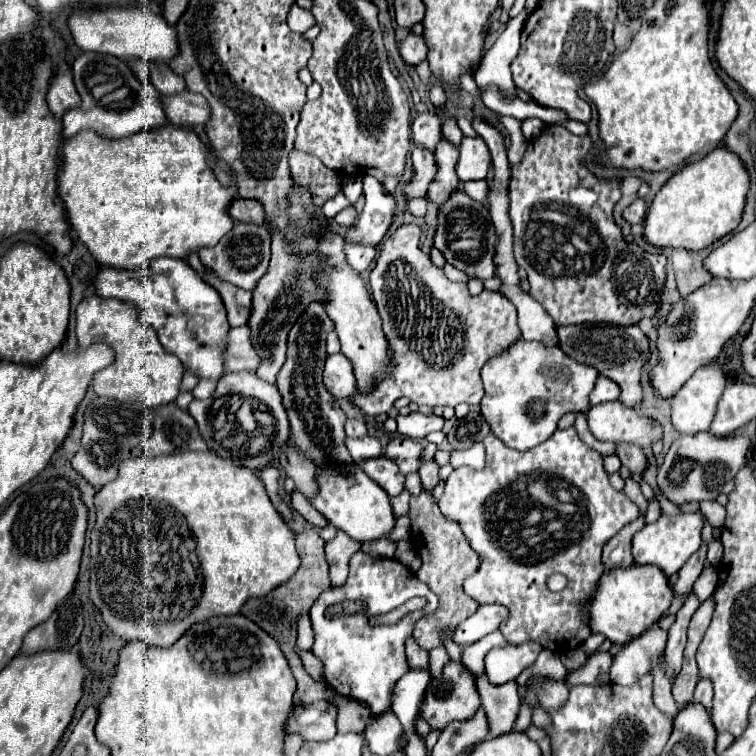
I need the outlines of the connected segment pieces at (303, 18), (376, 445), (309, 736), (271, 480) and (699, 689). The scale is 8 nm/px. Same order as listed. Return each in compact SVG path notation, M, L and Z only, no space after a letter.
M294 4L294 8L290 10L290 16L288 16L288 24L290 28L296 32L296 30L308 30L312 28L316 22L314 22L314 16L308 12L308 10L302 10Z
M366 434L362 438L348 438L346 436L344 442L346 442L346 448L352 454L352 458L358 462L368 460L368 458L376 458L382 454L380 440L376 436L370 436L370 434Z
M326 700L314 706L316 718L312 724L298 724L290 720L286 734L300 734L306 742L324 742L336 734L336 708L330 706Z
M268 464L260 472L262 472L260 478L266 484L266 492L268 492L270 500L272 500L272 504L274 504L274 508L288 520L292 516L292 512L288 510L288 506L282 500L282 496L278 494L278 482L280 482L280 468L278 468L278 464Z
M700 680L694 692L694 702L702 704L704 710L710 714L712 712L712 684L710 680Z

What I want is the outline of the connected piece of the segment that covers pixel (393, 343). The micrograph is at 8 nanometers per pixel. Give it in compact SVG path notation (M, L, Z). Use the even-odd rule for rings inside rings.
M400 226L394 230L386 242L380 248L380 254L376 258L376 268L370 272L370 286L372 286L372 296L378 308L378 314L382 318L382 330L388 340L388 350L392 354L392 362L396 362L396 368L392 374L386 378L388 384L372 384L366 392L356 392L348 398L350 404L358 406L364 414L376 416L382 412L388 412L394 402L402 396L410 398L418 406L428 406L428 408L444 408L444 406L458 406L458 404L468 404L468 406L478 406L482 396L484 396L484 386L480 380L480 370L482 366L506 352L510 346L514 346L520 340L520 328L516 324L516 312L514 304L506 300L500 292L482 292L480 296L472 296L468 292L466 282L450 282L440 268L436 268L428 254L424 254L418 248L420 240L420 228L418 226Z

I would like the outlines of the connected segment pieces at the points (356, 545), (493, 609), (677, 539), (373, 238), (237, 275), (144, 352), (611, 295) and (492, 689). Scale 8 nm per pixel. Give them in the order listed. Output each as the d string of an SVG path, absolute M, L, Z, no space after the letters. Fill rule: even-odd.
M338 530L336 536L330 542L326 542L326 558L328 558L328 564L330 564L330 580L332 580L332 586L338 586L338 584L346 582L346 576L348 576L348 560L360 548L362 548L362 542L352 540L342 530Z
M480 604L472 616L460 622L454 630L456 644L472 644L482 636L498 630L498 624L506 618L506 608L502 604Z
M678 514L678 516L660 516L656 522L646 524L632 536L632 556L638 564L656 564L666 576L676 574L686 560L702 544L702 516L700 514Z
M364 176L362 184L364 184L366 206L358 216L358 220L348 228L344 242L376 246L388 232L396 200L388 192L384 192L382 184L374 176Z
M234 224L232 230L214 246L198 250L198 256L204 266L208 266L220 280L230 282L242 290L252 290L254 284L266 274L270 260L270 232L264 226L256 224Z
M88 296L76 308L76 336L80 348L108 344L114 350L114 362L96 372L92 388L98 396L116 396L116 400L138 400L150 408L174 402L184 374L182 362L164 350L156 332L140 320L140 312L114 298Z
M544 126L542 134L528 142L520 164L514 166L510 180L510 216L514 224L514 256L520 268L528 272L532 286L530 296L538 300L556 324L582 324L592 320L606 320L616 324L636 324L658 310L660 292L664 288L666 256L652 256L642 252L636 244L622 240L622 230L614 222L612 208L620 200L620 182L598 180L580 162L592 140L576 136L562 126ZM570 190L578 192L570 198Z
M484 672L478 678L478 692L482 708L486 708L486 716L490 716L490 738L510 732L520 710L518 684L514 680L506 684L492 684Z

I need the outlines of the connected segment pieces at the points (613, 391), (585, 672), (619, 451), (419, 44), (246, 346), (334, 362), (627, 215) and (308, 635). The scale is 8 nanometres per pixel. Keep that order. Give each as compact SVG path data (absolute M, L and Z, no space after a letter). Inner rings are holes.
M598 376L594 390L590 392L590 404L602 404L612 400L618 400L618 384L614 384L612 380L606 380L604 376Z
M594 652L586 660L584 666L578 670L572 670L566 674L566 682L570 686L576 684L608 684L608 672L610 672L610 660L612 656L608 652Z
M620 442L616 444L616 456L622 460L622 464L632 472L632 474L642 474L642 468L644 468L644 454L642 450L636 446L636 444L630 444L630 442Z
M408 34L408 38L404 42L400 42L398 50L400 50L402 60L406 64L410 64L410 66L416 66L422 60L426 60L426 54L428 54L424 38L422 36L414 36L414 34Z
M246 326L230 328L224 344L224 370L238 372L258 368L258 356L254 356L254 348L250 348L250 330Z
M330 354L324 368L324 386L334 398L348 398L356 388L352 362L342 354Z
M642 198L634 200L634 202L622 212L622 218L624 218L628 224L638 224L638 222L644 220L644 216L646 216L646 204L644 204Z
M302 614L298 618L298 648L302 652L310 652L312 642L314 642L314 632L310 626L310 618L308 618L308 614Z

